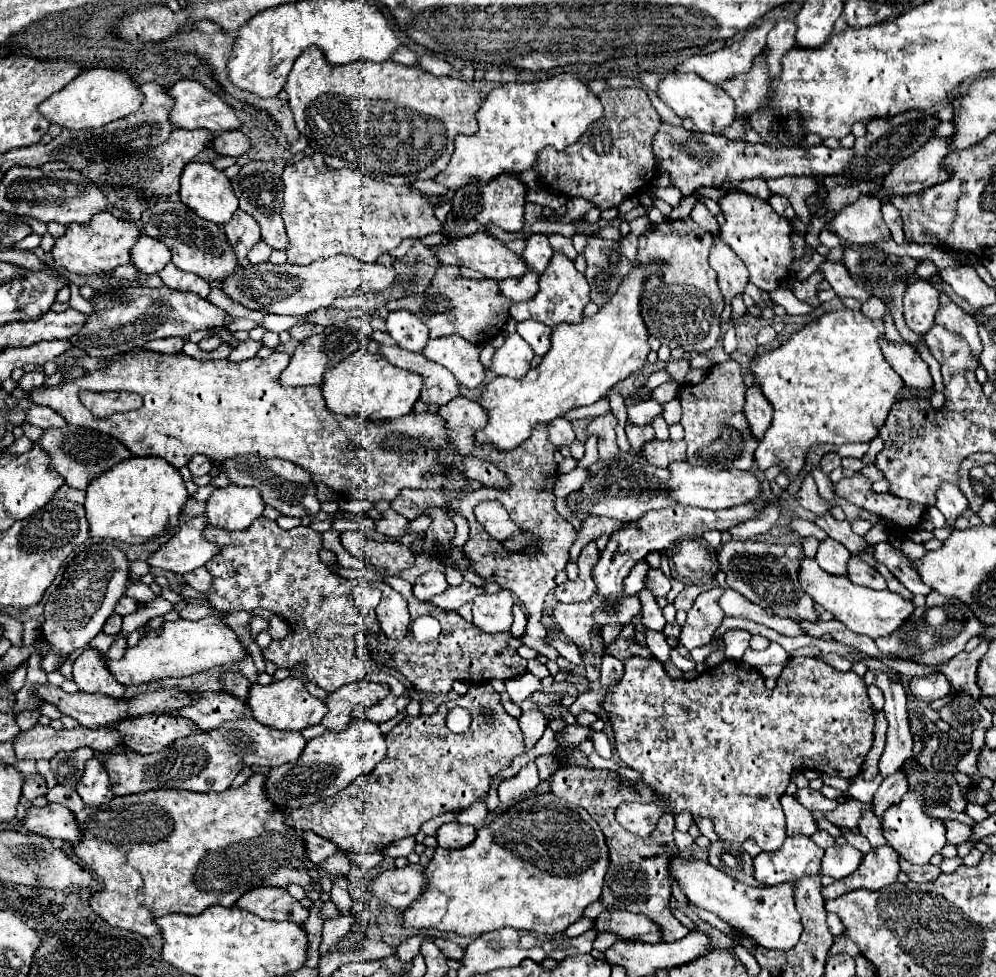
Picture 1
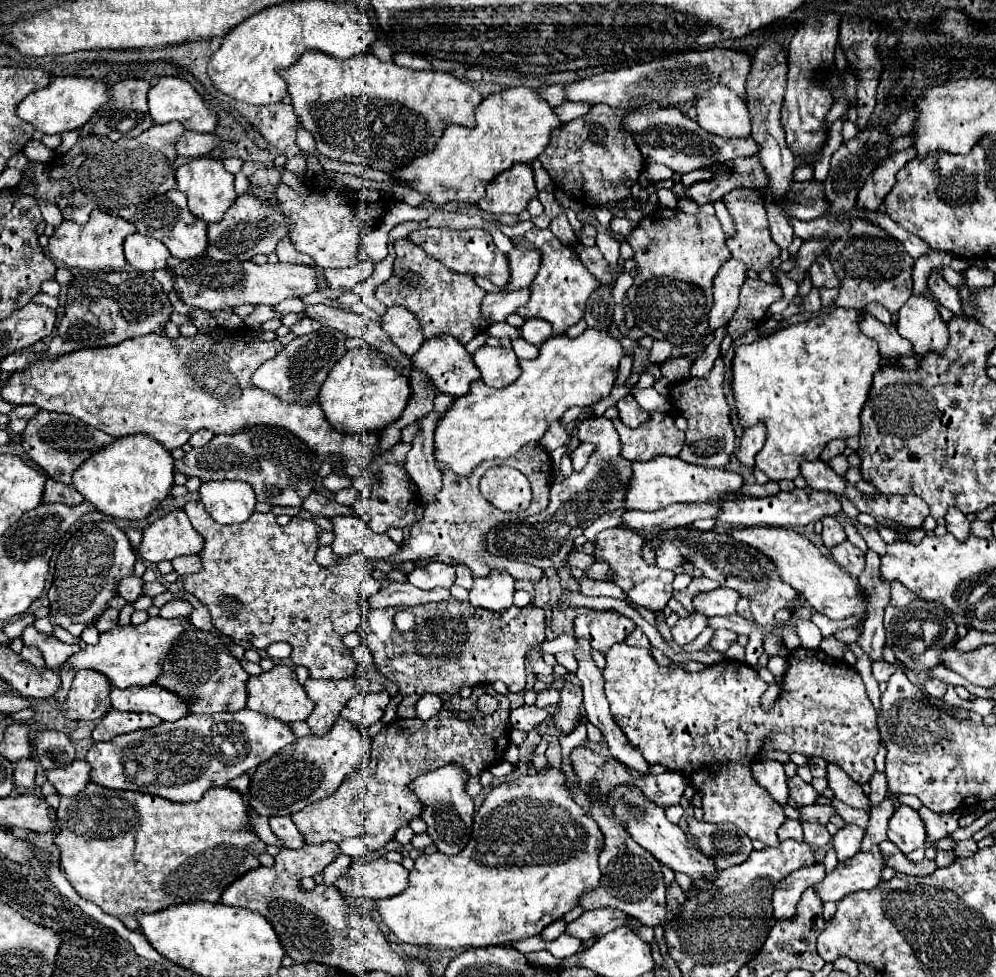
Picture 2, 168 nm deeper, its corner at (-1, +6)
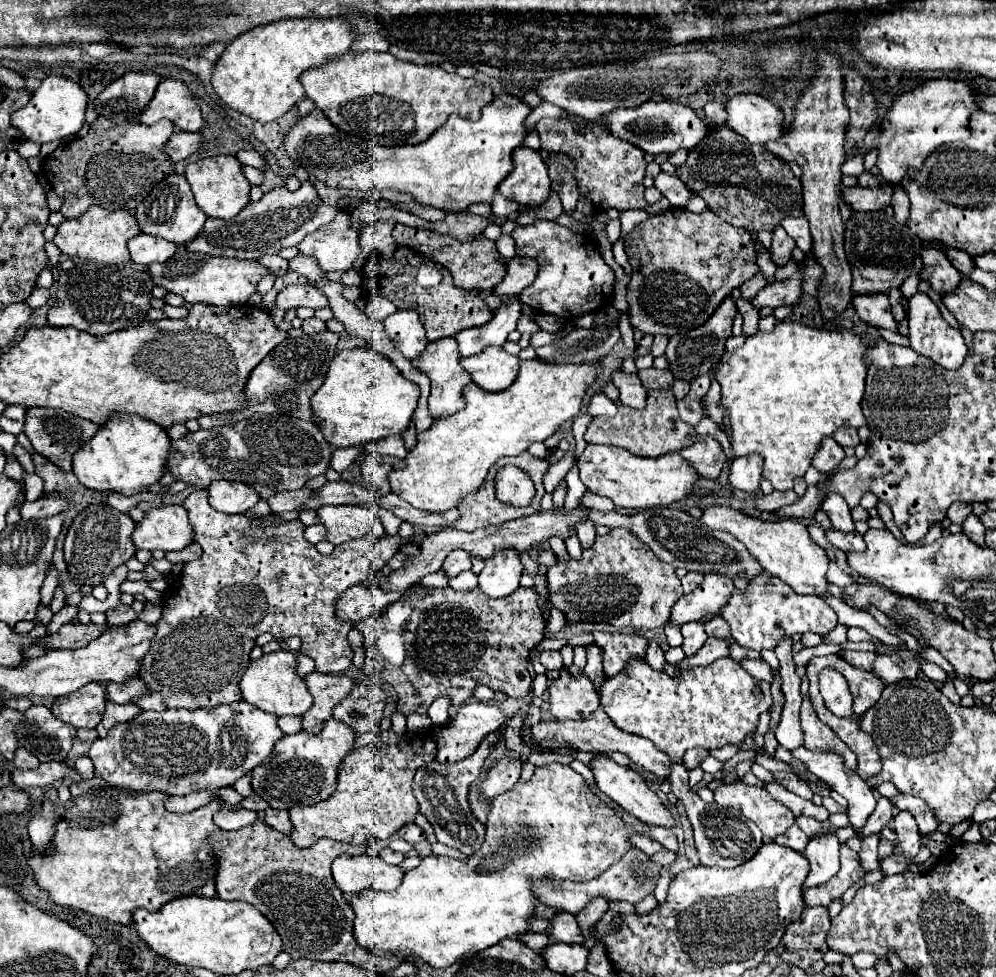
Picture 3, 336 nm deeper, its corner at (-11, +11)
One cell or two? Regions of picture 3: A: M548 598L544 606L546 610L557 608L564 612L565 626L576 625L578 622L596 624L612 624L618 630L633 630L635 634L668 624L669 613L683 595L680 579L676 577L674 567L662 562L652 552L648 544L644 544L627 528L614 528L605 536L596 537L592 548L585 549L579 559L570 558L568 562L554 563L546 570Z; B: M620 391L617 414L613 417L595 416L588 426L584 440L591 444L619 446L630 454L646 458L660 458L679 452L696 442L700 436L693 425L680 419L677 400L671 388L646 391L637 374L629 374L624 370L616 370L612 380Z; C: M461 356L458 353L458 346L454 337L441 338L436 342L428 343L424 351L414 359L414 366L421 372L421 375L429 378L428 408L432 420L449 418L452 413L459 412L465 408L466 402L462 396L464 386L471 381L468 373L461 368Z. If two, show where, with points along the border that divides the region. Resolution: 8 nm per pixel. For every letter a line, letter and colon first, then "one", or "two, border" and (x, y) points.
A: one
B: two, border (647, 391), (641, 408), (625, 405), (619, 401)
C: one

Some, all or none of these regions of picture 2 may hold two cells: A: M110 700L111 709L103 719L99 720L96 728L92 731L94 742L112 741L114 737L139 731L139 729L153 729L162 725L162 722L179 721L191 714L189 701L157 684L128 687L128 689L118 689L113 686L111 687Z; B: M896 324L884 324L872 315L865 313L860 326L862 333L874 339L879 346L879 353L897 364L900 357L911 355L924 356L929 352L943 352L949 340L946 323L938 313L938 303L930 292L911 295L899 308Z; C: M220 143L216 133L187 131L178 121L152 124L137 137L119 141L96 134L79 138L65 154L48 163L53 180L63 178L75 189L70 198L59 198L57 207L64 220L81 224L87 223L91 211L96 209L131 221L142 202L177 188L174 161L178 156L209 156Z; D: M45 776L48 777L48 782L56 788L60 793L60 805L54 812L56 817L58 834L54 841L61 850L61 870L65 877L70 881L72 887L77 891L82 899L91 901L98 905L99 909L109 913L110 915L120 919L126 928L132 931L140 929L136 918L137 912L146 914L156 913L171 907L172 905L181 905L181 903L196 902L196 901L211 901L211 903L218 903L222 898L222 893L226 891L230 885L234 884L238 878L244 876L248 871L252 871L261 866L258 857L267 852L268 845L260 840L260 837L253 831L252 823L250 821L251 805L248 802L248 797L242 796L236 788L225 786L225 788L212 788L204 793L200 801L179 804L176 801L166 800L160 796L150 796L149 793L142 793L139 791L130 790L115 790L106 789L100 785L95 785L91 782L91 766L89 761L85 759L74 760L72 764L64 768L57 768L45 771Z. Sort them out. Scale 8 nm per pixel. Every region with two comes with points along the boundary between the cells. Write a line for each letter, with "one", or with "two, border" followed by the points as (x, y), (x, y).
A: two, border (111, 708), (148, 712), (158, 716), (163, 721)
B: two, border (895, 325), (897, 332), (910, 344), (915, 354)
C: two, border (186, 130), (175, 143), (175, 149), (179, 155)
D: two, border (90, 781), (80, 792), (72, 796), (61, 796)

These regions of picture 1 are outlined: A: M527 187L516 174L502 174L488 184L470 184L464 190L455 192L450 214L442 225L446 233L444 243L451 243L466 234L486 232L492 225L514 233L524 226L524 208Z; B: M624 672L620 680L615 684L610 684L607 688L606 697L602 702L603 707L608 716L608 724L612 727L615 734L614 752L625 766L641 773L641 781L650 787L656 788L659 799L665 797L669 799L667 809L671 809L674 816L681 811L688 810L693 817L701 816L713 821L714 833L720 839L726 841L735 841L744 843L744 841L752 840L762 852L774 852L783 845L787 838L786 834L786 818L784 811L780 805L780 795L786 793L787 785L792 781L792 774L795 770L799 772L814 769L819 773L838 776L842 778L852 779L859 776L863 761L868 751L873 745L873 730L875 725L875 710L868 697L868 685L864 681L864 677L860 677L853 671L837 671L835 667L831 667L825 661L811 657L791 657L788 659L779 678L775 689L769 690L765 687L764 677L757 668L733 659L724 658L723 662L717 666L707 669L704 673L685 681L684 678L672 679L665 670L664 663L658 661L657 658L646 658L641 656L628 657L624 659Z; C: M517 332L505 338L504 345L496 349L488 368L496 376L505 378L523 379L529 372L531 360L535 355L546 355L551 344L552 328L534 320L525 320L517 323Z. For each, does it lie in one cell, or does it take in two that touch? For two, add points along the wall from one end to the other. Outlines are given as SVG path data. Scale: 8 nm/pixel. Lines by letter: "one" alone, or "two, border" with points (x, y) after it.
A: one
B: one
C: two, border (516, 332), (526, 343), (535, 354)

